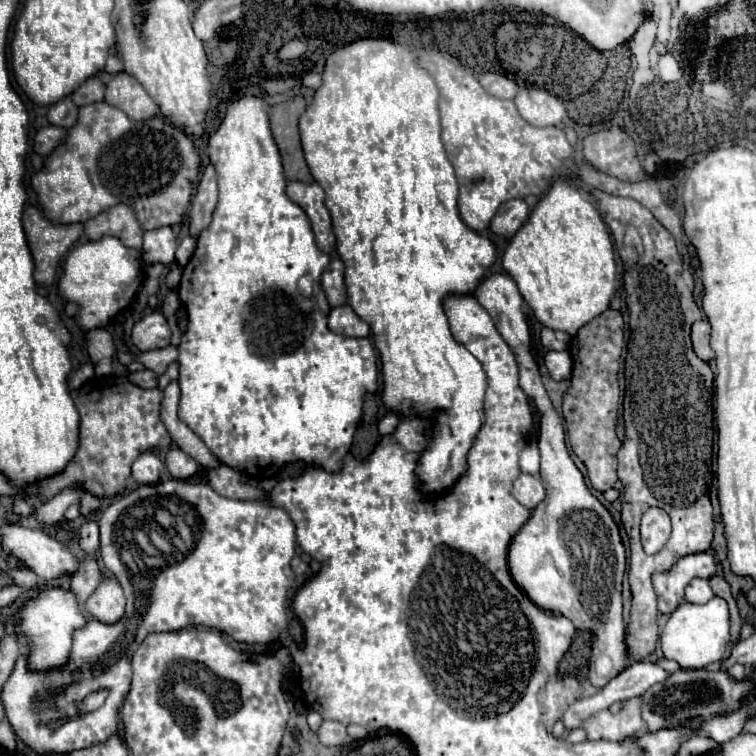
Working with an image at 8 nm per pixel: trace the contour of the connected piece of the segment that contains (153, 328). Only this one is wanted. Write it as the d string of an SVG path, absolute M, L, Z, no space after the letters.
M150 312L140 318L132 328L132 342L138 350L156 350L170 344L172 330L162 312Z

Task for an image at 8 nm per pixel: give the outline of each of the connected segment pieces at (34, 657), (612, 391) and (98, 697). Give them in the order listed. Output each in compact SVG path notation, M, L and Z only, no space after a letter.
M42 590L34 600L30 600L20 614L16 614L16 632L26 634L32 638L30 644L30 668L34 670L46 670L46 668L58 668L68 660L70 648L72 648L72 632L76 628L82 628L88 618L78 610L78 604L74 600L74 594L70 590Z
M608 308L604 314L582 326L570 344L570 354L574 360L572 386L564 394L562 414L566 420L572 450L586 466L590 484L600 492L612 488L618 480L616 452L620 448L620 440L616 436L616 416L618 416L620 388L616 376L620 370L622 344L624 344L624 320L622 314L612 308Z
M106 690L96 692L96 694L90 694L90 696L84 700L82 710L84 710L84 712L88 712L88 710L92 710L92 706L102 706L102 704L104 704L104 700L106 700L106 696L108 696L108 692L106 692Z

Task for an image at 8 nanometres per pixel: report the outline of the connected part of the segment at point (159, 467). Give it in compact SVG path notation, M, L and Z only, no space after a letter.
M144 452L136 458L136 462L132 466L132 478L138 484L154 484L154 482L158 482L162 470L164 470L162 460L152 452Z

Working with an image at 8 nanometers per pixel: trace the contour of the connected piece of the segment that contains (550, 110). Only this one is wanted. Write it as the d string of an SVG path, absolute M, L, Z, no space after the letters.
M522 88L516 94L514 104L518 106L520 116L532 126L558 126L566 118L564 104L540 88Z

